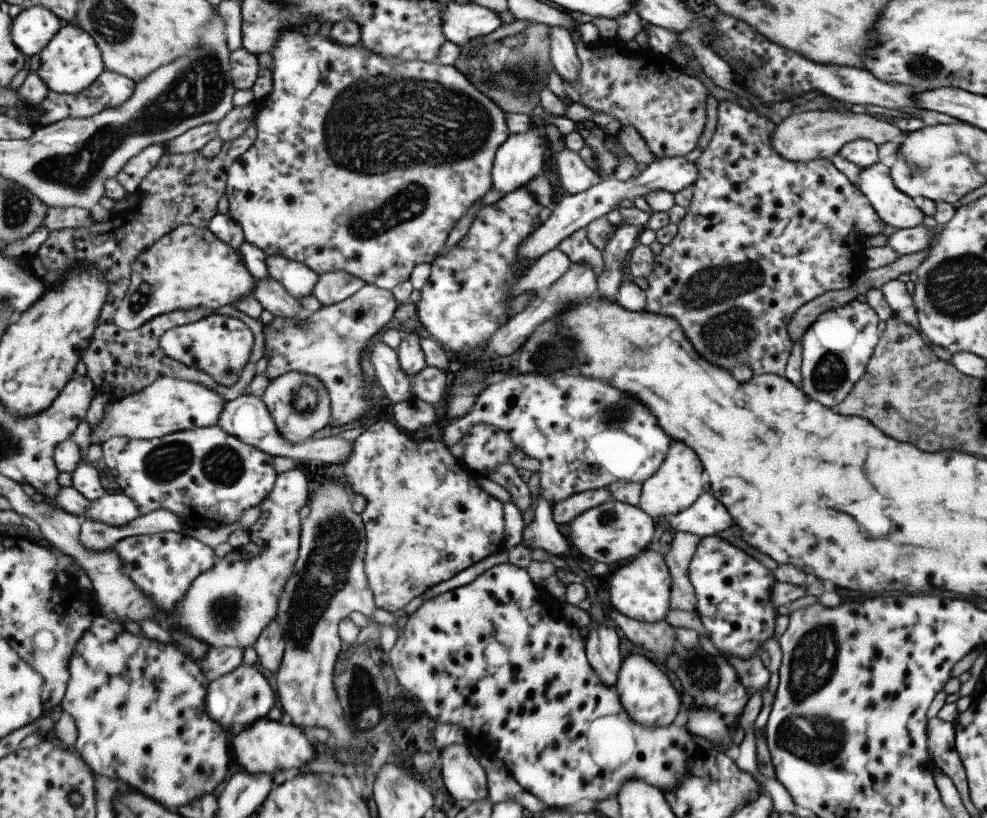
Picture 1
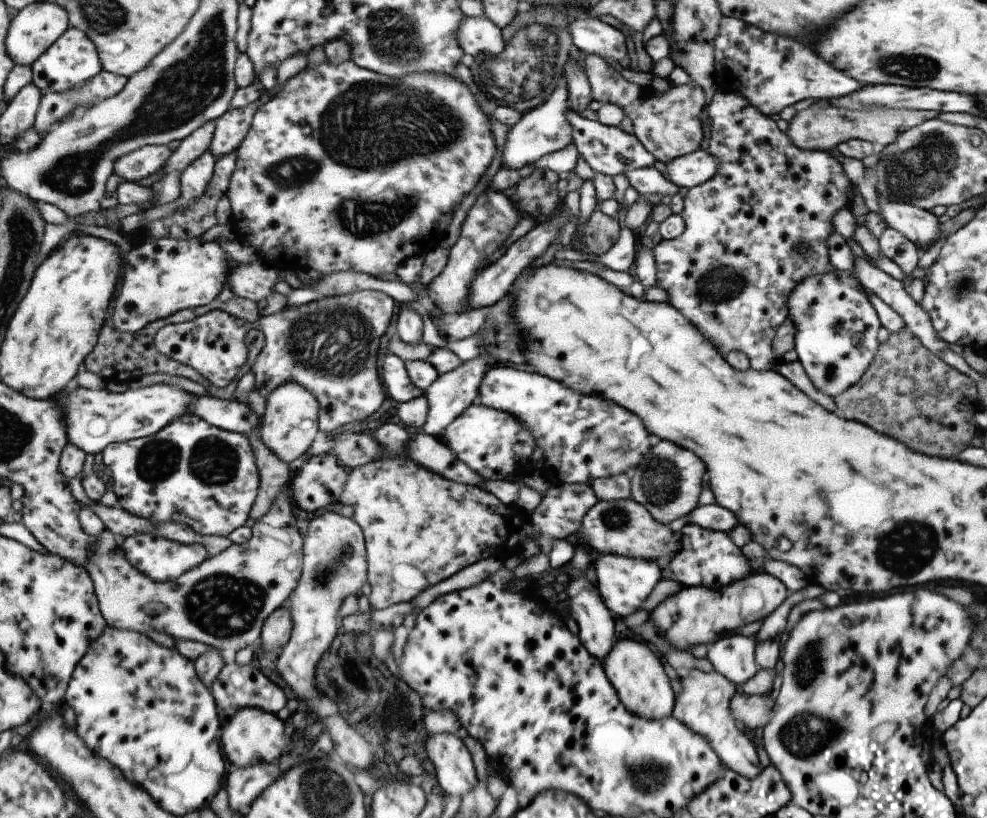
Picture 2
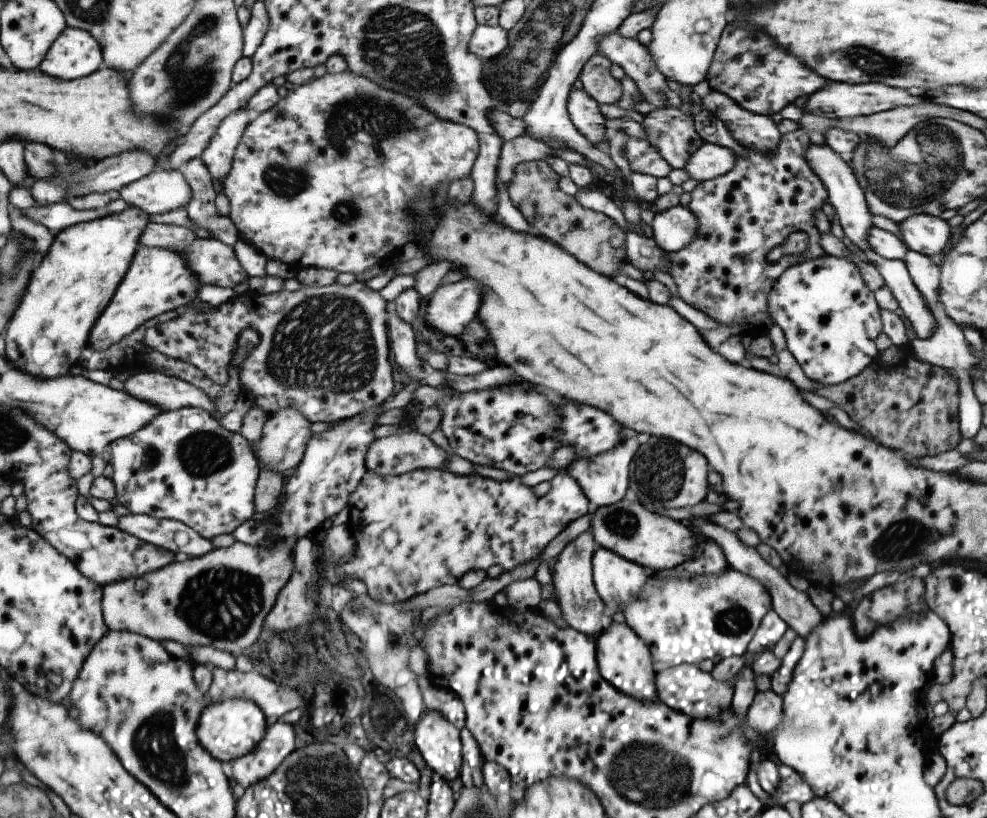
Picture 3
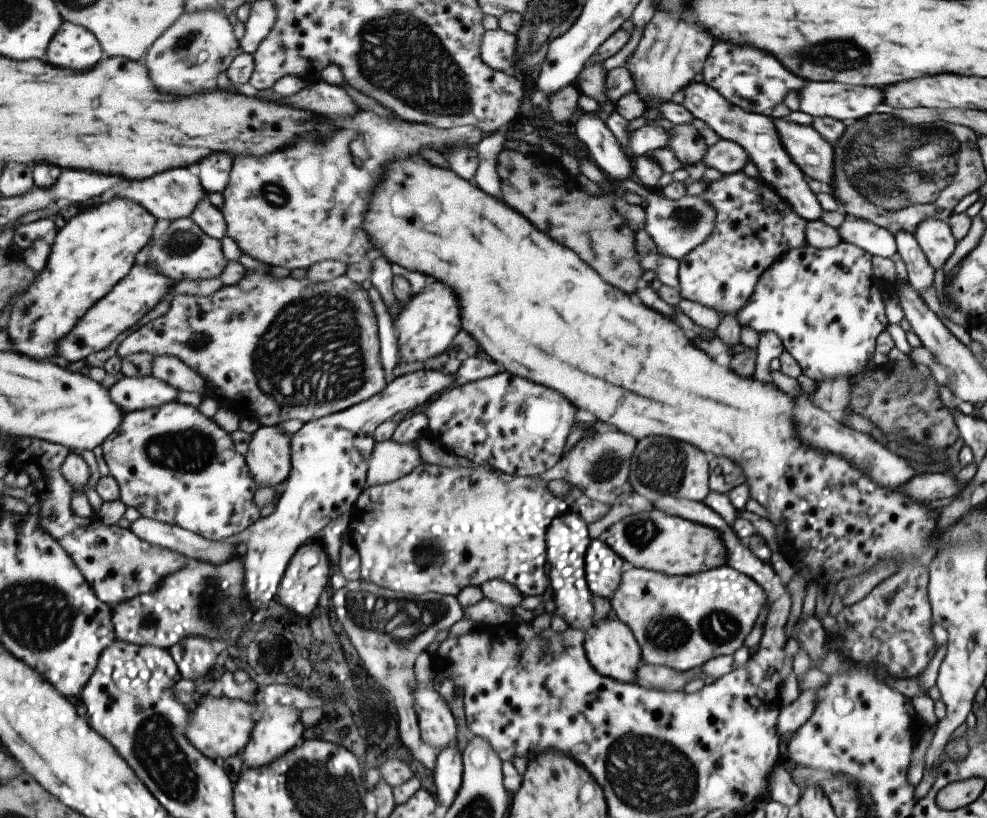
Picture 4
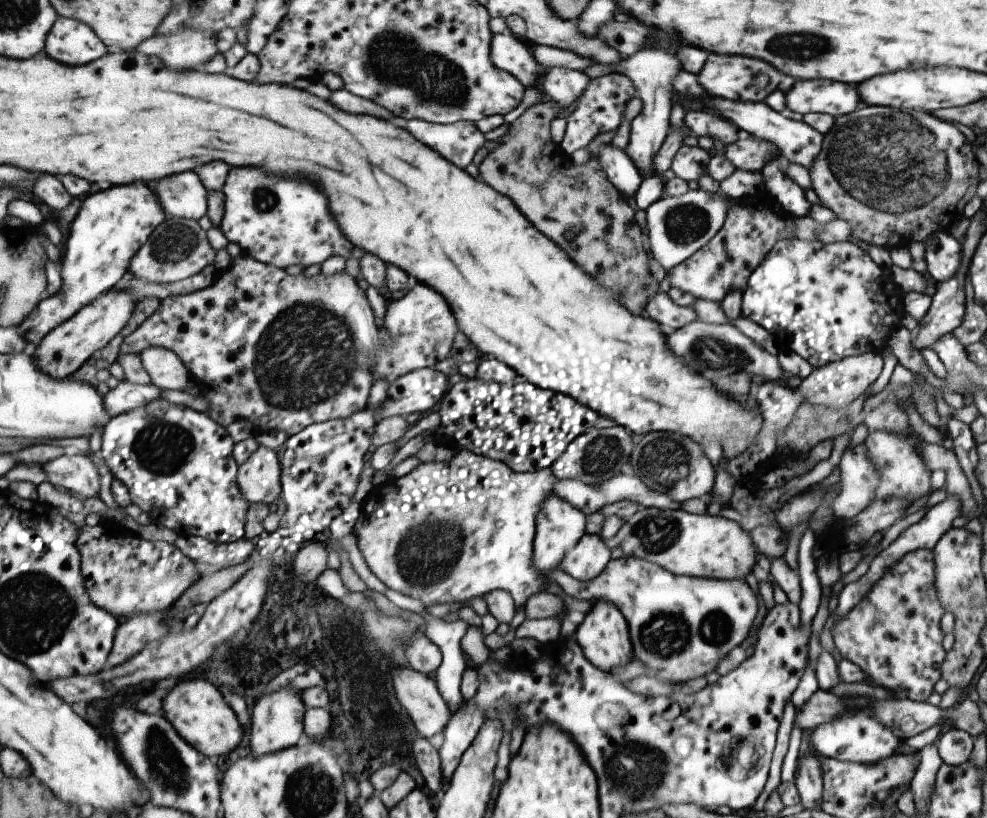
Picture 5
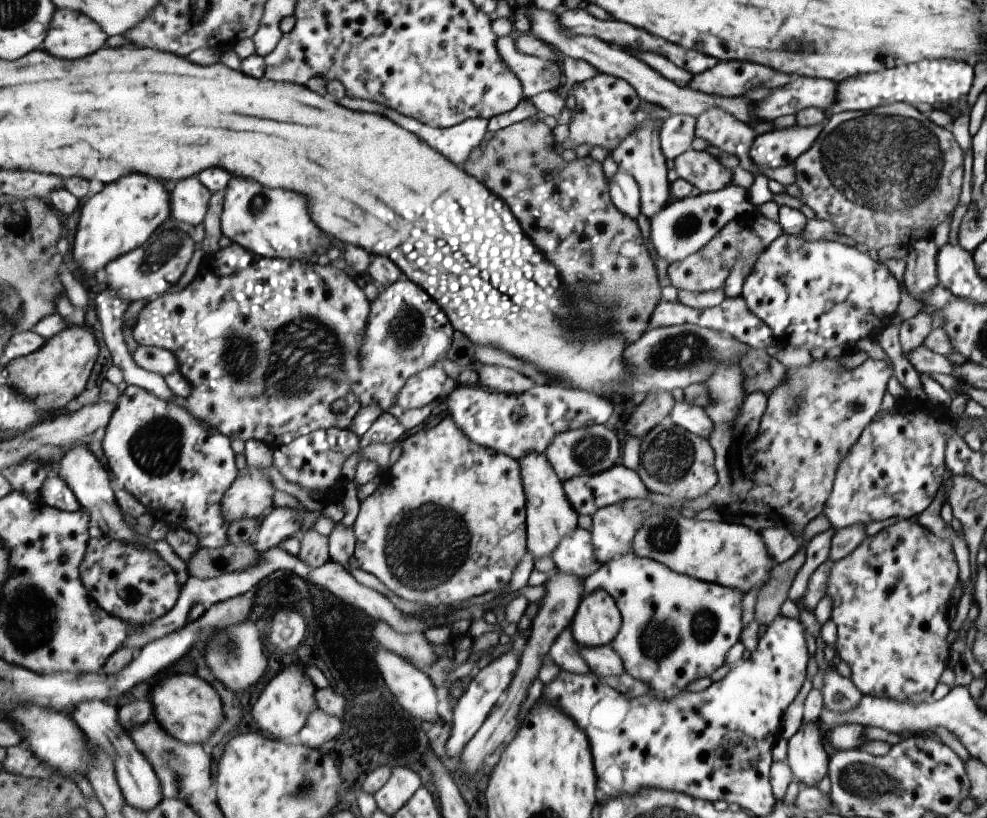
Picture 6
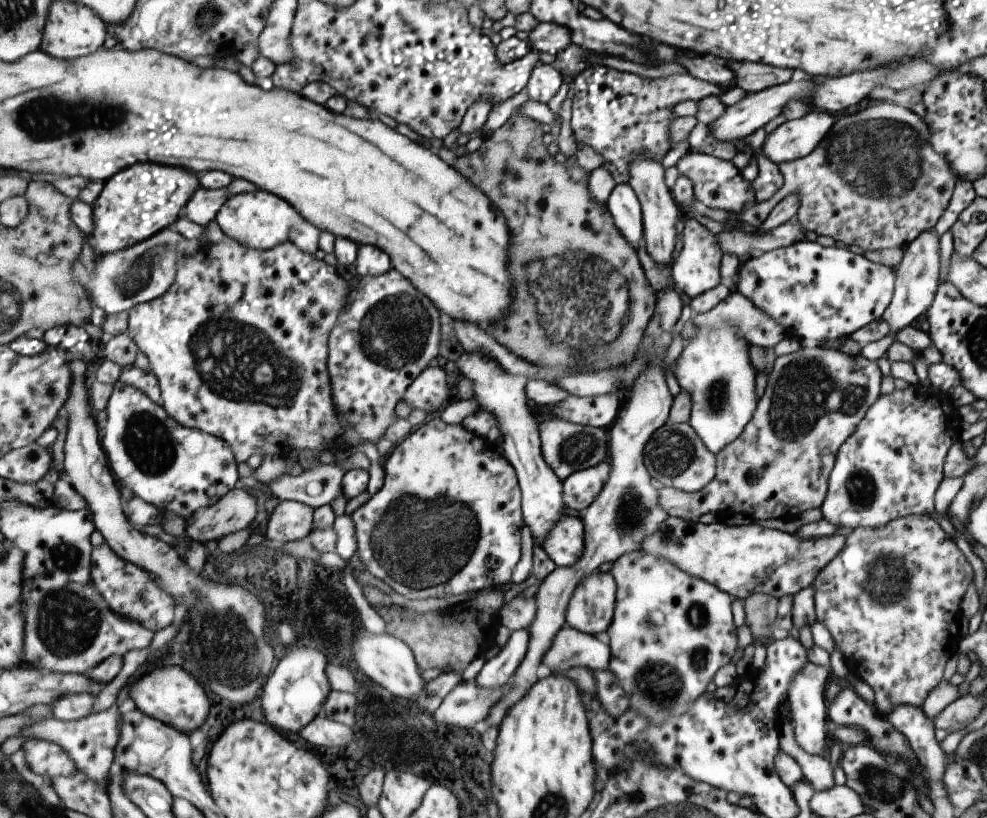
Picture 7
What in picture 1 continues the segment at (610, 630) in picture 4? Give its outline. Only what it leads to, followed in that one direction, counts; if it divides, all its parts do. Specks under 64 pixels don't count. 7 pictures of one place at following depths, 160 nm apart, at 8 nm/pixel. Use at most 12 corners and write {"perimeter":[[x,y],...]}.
{"perimeter":[[645,656],[622,660],[615,687],[635,724],[673,724],[679,696]]}

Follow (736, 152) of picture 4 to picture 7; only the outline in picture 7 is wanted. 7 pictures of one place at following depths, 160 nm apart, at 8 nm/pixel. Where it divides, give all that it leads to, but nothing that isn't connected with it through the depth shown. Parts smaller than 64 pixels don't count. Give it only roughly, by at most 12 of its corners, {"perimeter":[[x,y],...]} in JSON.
{"perimeter":[[812,108],[765,137],[774,163],[807,156],[834,119]]}

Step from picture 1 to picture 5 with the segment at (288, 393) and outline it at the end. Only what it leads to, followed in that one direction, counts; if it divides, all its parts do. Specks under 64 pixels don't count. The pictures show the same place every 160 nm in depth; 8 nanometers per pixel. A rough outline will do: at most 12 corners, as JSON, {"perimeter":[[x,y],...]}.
{"perimeter":[[260,445],[239,467],[250,503],[282,496],[278,452]]}

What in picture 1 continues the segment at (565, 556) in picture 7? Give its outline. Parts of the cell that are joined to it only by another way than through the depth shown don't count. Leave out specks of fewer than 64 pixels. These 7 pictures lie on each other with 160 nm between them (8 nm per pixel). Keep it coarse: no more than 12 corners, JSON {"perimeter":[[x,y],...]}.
{"perimeter":[[653,547],[607,578],[609,602],[639,622],[665,620],[671,578]]}

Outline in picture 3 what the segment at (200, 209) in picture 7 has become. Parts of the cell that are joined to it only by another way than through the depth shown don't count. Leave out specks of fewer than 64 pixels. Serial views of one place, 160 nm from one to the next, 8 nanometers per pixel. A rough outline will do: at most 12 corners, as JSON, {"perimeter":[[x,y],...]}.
{"perimeter":[[179,169],[153,171],[120,191],[146,213],[186,208],[193,189]]}

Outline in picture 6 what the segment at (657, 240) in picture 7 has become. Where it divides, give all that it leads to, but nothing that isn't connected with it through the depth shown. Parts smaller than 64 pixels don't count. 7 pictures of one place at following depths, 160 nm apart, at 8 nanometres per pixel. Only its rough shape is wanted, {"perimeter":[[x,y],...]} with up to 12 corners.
{"perimeter":[[652,107],[648,121],[609,152],[639,187],[648,219],[671,201],[660,124],[673,114]]}

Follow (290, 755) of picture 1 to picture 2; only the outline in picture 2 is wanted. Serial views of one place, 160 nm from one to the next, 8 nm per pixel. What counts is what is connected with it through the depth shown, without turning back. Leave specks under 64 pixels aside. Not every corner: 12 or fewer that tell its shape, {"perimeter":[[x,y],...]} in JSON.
{"perimeter":[[241,708],[222,726],[237,767],[278,761],[292,740],[266,710]]}

